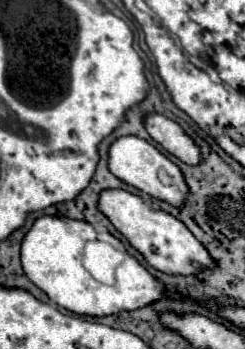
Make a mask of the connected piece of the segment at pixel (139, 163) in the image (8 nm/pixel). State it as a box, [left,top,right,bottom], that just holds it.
[108,135,186,205]

